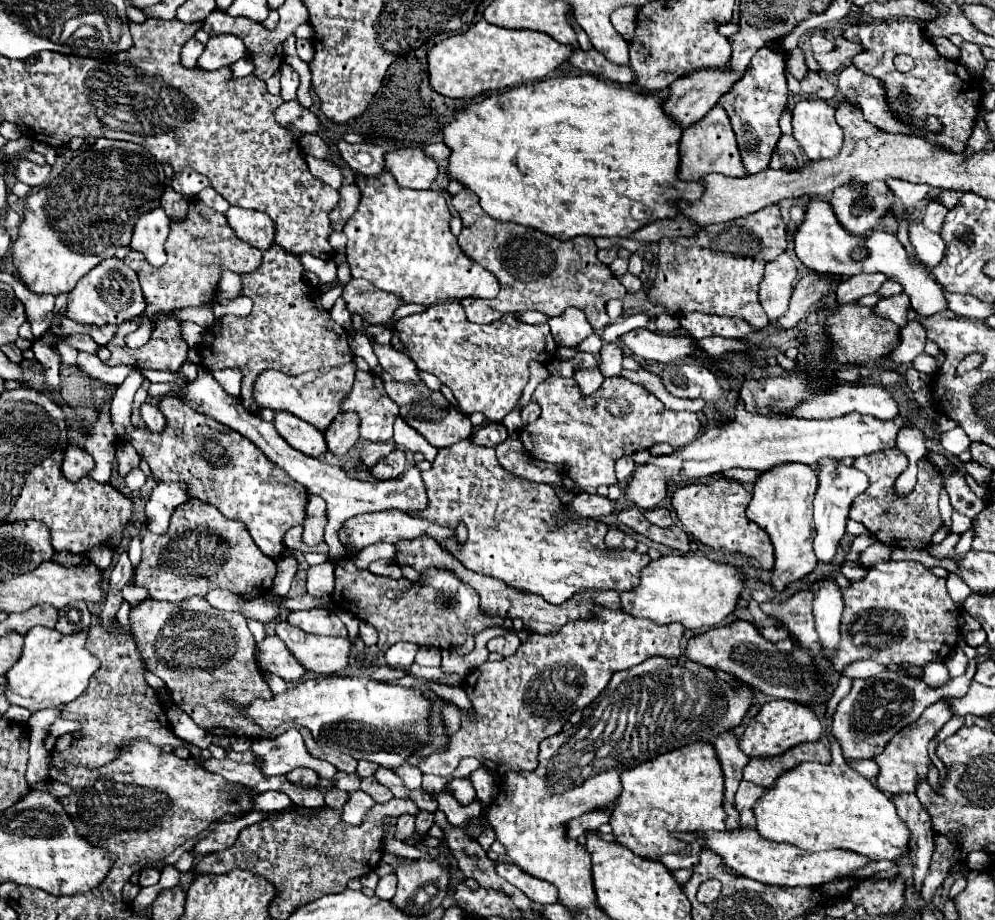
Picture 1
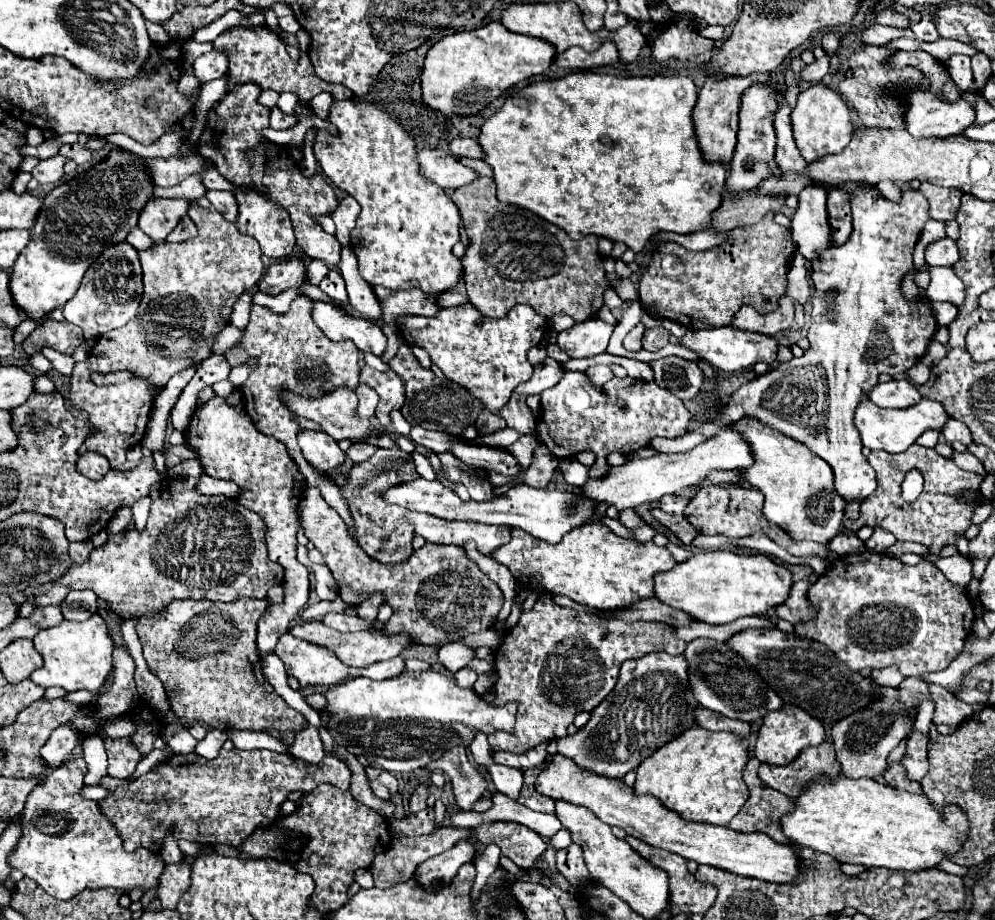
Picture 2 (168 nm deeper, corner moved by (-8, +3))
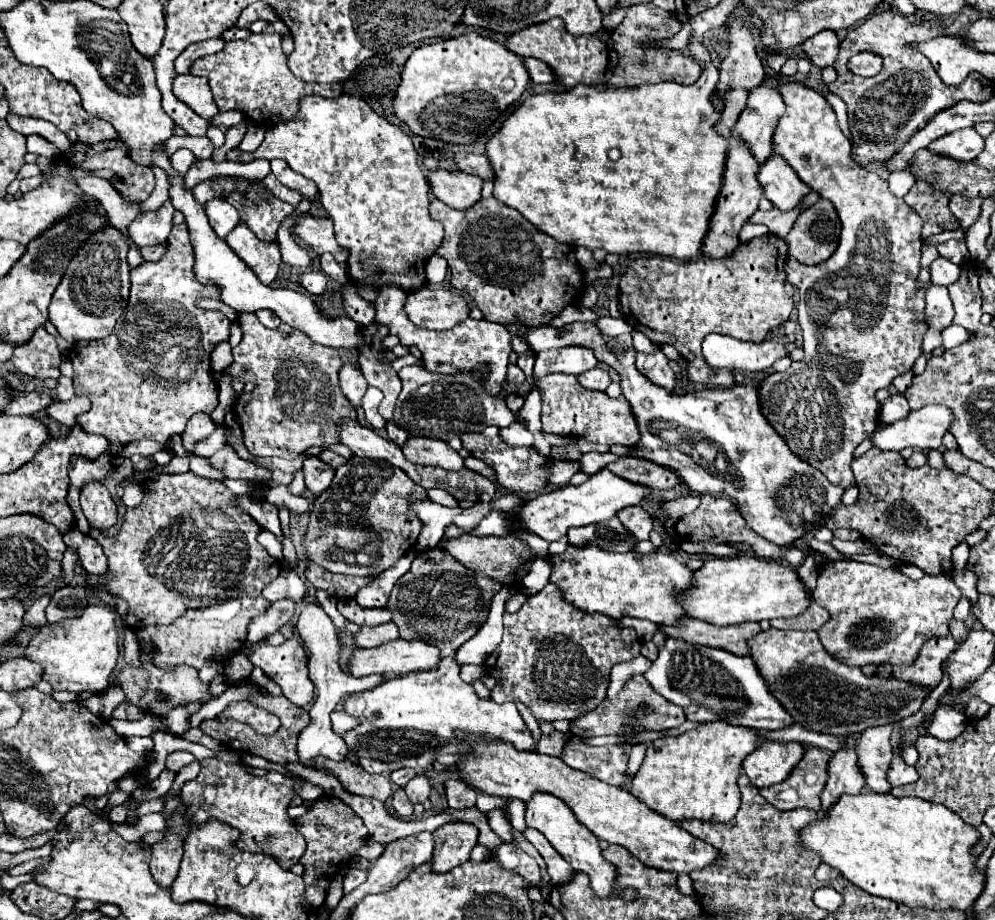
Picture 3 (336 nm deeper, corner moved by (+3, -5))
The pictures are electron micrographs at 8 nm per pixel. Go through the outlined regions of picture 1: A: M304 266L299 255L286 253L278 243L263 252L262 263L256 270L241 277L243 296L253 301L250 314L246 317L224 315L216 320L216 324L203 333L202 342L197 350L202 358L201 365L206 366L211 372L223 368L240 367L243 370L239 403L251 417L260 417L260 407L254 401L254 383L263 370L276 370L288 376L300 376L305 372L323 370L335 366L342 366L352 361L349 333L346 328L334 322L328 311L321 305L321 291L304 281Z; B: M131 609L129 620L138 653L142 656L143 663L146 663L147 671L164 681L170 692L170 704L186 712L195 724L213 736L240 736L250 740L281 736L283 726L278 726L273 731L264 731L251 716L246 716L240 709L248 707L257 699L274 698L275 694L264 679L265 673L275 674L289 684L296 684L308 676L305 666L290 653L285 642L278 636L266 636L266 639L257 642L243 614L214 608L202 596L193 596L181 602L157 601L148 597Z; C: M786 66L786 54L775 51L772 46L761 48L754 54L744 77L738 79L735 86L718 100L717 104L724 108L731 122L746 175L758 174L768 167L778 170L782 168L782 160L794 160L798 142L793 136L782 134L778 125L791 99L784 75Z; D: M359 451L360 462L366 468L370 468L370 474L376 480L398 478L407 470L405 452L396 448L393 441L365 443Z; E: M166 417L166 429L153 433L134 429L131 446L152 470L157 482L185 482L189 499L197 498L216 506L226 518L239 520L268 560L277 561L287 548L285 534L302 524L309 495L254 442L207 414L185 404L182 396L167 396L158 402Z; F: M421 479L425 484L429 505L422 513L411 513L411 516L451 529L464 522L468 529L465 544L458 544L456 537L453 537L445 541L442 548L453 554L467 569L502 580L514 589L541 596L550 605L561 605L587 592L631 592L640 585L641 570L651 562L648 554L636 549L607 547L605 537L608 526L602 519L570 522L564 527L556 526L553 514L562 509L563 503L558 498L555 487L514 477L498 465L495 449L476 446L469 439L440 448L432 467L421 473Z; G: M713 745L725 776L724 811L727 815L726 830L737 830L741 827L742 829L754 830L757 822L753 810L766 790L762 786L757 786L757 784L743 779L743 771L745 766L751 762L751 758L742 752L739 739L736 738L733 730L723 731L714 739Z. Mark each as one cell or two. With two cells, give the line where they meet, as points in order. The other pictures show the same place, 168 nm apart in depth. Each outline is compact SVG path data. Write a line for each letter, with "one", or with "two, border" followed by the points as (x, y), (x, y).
A: one
B: two, border (258, 642), (255, 645), (254, 656), (255, 662), (263, 674)
C: two, border (782, 134), (773, 147), (768, 163), (769, 166)
D: two, border (396, 448), (380, 458), (370, 468)
E: one
F: one
G: two, border (742, 778), (734, 791), (732, 802), (740, 827)

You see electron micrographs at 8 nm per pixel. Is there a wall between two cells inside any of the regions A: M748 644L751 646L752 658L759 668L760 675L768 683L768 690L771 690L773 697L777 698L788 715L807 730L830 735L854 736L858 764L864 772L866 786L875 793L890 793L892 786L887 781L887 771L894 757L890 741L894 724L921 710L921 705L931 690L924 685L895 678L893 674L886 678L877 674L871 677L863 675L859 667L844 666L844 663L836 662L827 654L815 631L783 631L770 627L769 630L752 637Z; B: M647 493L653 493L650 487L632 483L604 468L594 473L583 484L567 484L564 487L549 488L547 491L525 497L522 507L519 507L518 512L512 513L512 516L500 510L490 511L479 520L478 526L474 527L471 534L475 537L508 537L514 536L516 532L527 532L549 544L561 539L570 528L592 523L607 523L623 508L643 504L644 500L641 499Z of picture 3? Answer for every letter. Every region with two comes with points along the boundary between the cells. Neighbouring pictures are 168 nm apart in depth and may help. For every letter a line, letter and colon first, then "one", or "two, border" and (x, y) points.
A: two, border (893, 724), (885, 723), (870, 726), (862, 730), (855, 737)
B: one

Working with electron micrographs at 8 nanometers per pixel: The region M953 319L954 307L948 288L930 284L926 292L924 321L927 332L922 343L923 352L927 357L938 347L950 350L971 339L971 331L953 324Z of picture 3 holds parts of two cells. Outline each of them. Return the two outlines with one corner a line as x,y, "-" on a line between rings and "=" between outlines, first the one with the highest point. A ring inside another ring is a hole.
932,285
927,288
925,321
927,332
922,343
923,352
930,356
931,351
943,346
942,331
953,324
954,307
948,288
=
951,324
942,331
942,347
944,347
945,350
953,349
954,347
958,347
958,345
962,345
964,342
969,341
971,336
972,334
969,329
965,329
965,327
962,327
961,325

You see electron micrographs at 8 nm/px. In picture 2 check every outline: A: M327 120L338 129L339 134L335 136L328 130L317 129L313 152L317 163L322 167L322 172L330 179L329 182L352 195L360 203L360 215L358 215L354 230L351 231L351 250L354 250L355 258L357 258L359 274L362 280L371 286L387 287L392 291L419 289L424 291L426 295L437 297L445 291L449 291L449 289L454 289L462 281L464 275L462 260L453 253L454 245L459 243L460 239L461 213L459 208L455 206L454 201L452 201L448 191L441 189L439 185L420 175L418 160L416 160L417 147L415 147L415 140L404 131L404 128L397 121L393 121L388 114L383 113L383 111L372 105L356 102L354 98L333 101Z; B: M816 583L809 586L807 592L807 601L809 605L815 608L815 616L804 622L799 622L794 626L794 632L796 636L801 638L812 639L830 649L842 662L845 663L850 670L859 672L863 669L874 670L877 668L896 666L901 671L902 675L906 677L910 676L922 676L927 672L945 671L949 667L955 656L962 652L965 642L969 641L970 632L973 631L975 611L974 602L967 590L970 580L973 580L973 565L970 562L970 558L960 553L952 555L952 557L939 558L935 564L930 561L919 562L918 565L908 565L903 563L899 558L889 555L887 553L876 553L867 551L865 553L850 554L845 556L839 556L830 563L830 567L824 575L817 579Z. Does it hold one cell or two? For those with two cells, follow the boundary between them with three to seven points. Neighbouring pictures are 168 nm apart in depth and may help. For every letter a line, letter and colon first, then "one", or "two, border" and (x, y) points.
A: one
B: two, border (935, 563), (935, 566), (952, 583), (966, 588)

